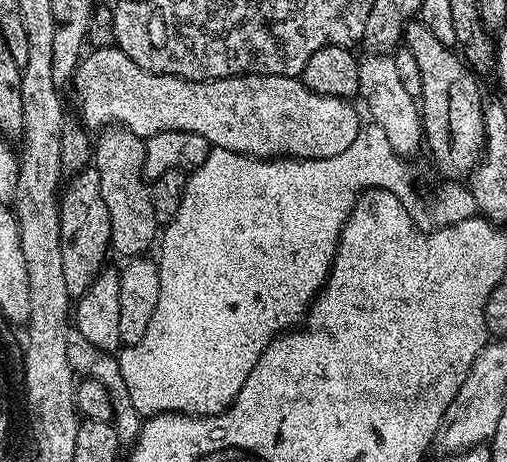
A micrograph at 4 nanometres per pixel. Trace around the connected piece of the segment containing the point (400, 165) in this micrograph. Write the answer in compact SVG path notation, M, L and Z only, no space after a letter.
M373 123L367 124L358 133L358 137L352 143L352 147L348 147L348 151L344 151L340 155L336 155L332 159L304 159L301 161L299 157L276 157L273 159L263 159L261 157L250 157L246 153L237 153L236 151L228 151L227 149L211 148L208 159L204 159L204 163L200 163L200 167L193 170L187 176L186 186L182 192L182 198L178 204L176 215L167 225L161 230L160 244L157 246L158 254L156 260L158 270L160 271L160 299L156 299L156 311L152 314L152 323L148 323L148 331L140 343L129 346L128 351L122 351L117 354L119 361L120 372L124 377L125 386L128 387L128 395L132 398L132 407L136 407L136 411L141 413L143 418L155 417L157 413L186 413L190 417L215 417L218 413L223 413L227 407L236 399L236 395L240 391L240 387L244 387L244 383L248 379L248 375L252 375L252 369L256 367L256 363L260 359L262 352L266 346L279 336L283 331L289 330L291 327L297 326L299 322L305 318L306 310L313 304L314 298L318 296L322 290L322 285L326 282L326 277L330 274L330 268L334 262L334 252L338 249L338 237L342 234L342 226L346 220L350 218L350 213L354 210L354 204L358 202L359 194L366 192L367 189L383 189L392 195L396 195L401 199L403 205L413 206L414 201L414 173L410 170L411 162L407 158L401 157L396 151L392 151L392 143L388 143L388 135L384 135L384 131L380 131L380 127Z

